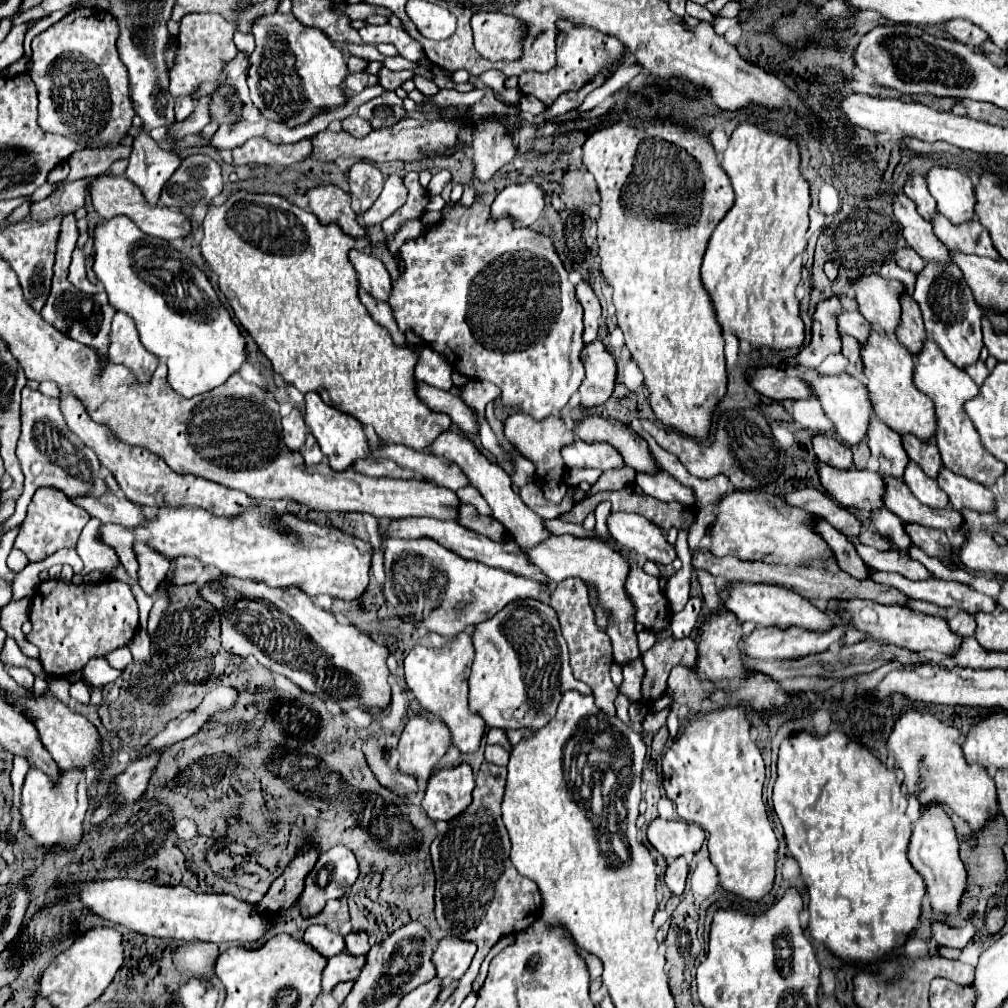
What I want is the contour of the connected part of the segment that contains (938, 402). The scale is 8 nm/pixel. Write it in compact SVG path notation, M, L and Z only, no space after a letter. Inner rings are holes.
M927 340L925 348L917 356L913 382L915 382L917 390L921 390L925 396L929 396L933 400L933 404L935 404L935 414L937 414L937 436L935 436L935 442L937 442L937 448L941 452L943 466L949 468L955 474L961 474L965 478L977 480L979 484L993 486L997 482L997 478L1001 474L1005 474L1007 466L1003 462L999 462L997 458L993 458L981 446L977 430L973 428L971 420L967 418L967 414L963 410L965 402L969 398L973 398L973 394L979 392L979 386L969 378L969 374L965 370L959 370L955 364L949 362L933 340Z

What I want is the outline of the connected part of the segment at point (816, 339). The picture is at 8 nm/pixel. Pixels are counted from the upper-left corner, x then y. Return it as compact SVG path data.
M833 296L817 304L813 314L813 340L805 350L799 352L797 364L807 368L819 368L819 364L829 356L841 350L841 332L837 330L837 314L843 310L843 300Z

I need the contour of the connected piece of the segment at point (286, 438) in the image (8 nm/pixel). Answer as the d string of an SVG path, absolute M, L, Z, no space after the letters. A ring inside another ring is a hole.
M291 410L291 414L287 414L285 418L281 418L281 426L283 426L283 442L289 450L301 450L305 444L305 434L307 434L307 426L301 418L299 410Z

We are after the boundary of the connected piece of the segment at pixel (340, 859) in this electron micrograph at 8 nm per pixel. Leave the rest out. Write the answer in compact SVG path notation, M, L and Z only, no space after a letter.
M339 844L323 852L313 870L307 874L305 890L297 900L301 916L311 918L321 914L327 900L341 898L347 888L357 880L357 876L359 866L349 848Z

